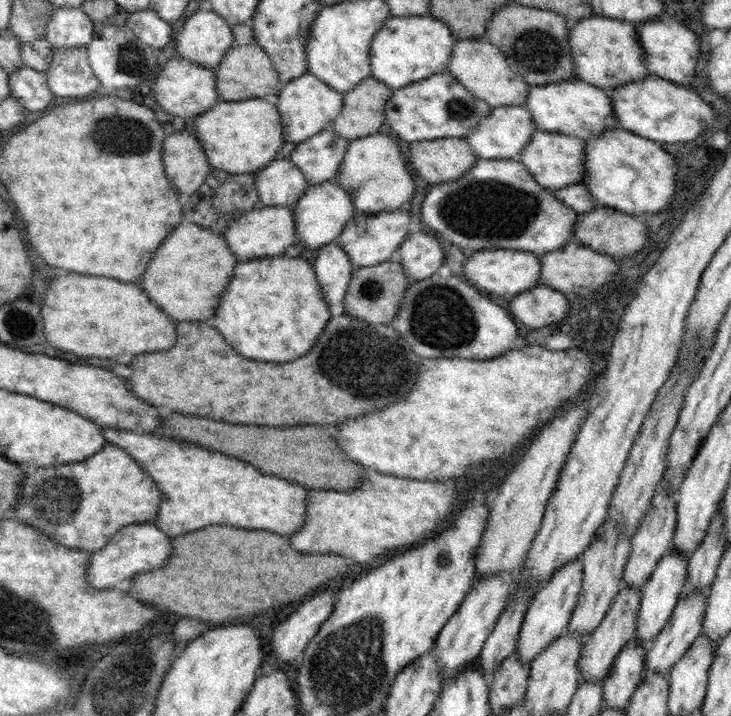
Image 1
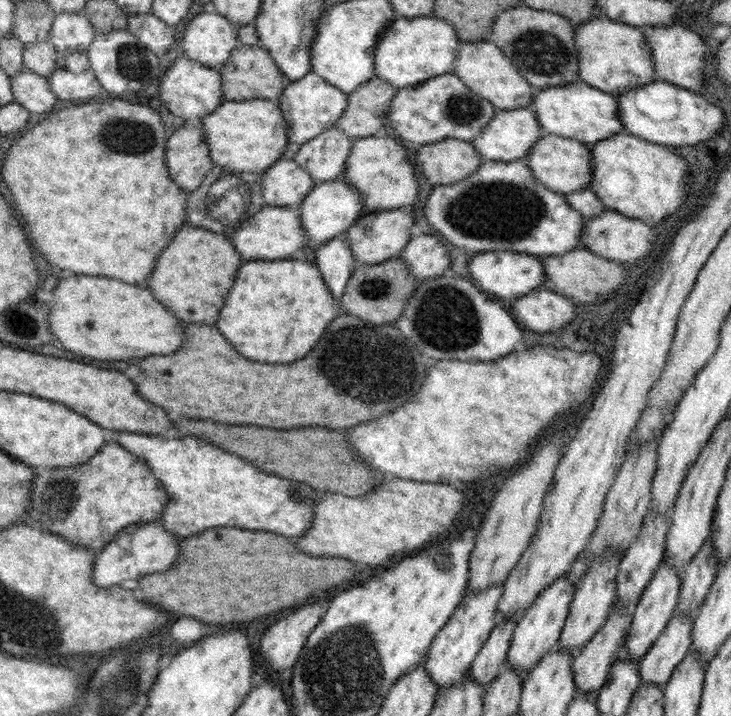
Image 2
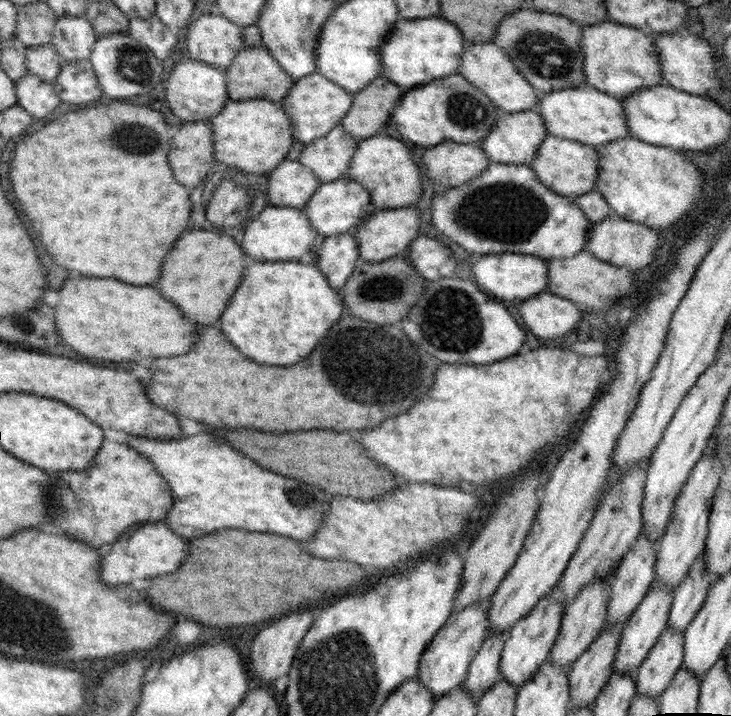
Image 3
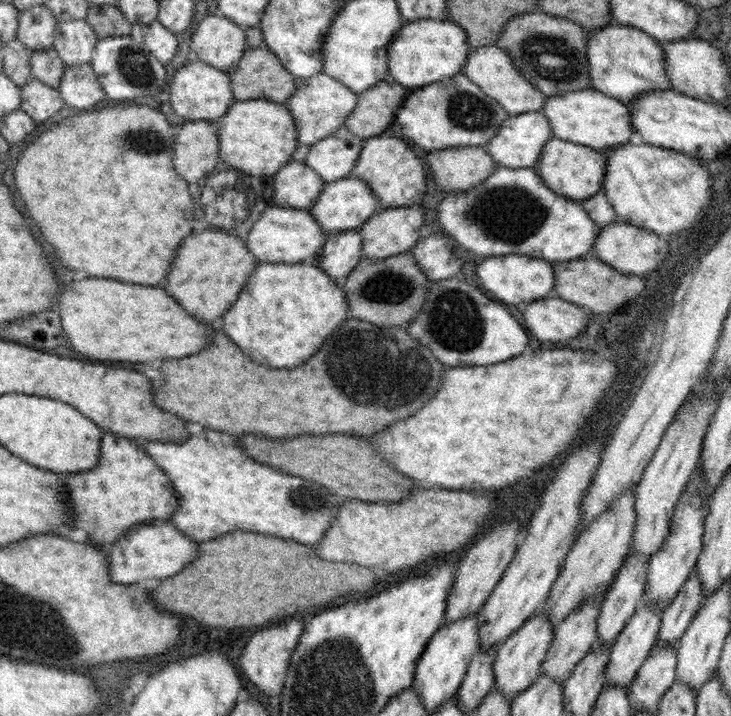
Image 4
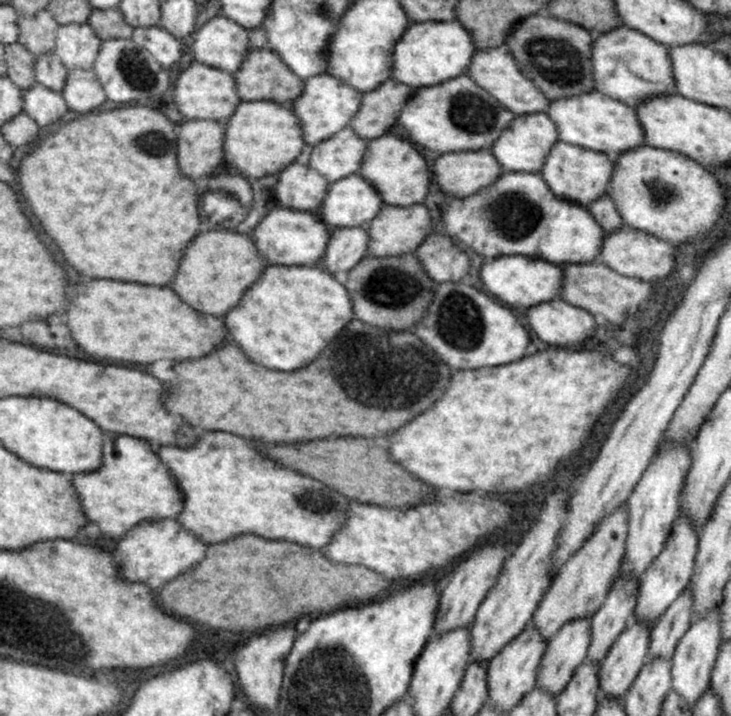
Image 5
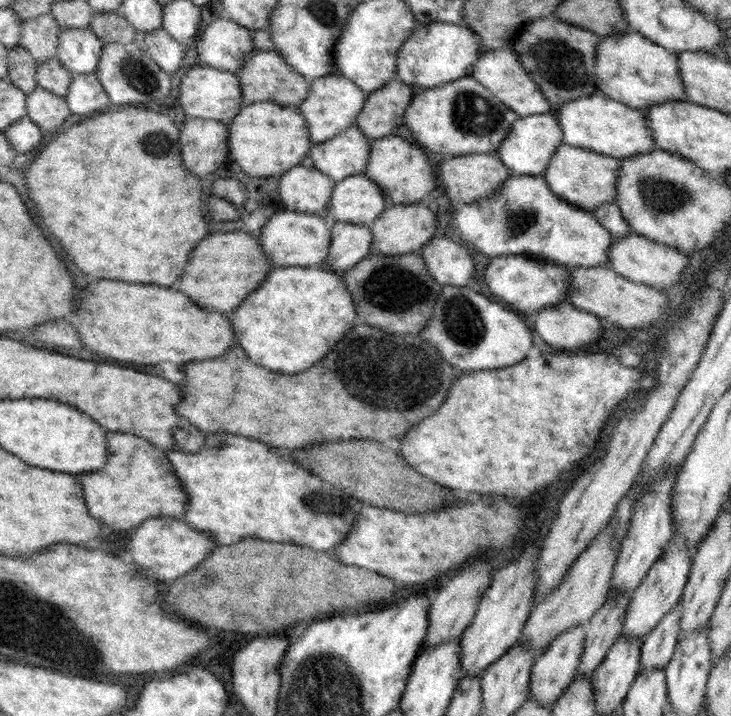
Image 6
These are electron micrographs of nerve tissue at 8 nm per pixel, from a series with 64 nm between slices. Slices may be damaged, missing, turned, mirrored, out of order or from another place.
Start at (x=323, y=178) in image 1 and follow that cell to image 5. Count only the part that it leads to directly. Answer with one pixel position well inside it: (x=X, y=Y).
(x=339, y=157)

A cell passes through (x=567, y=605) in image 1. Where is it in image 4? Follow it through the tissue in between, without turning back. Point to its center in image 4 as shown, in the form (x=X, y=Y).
(x=519, y=661)

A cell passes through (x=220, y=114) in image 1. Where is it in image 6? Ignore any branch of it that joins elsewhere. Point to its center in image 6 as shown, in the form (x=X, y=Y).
(x=267, y=140)

